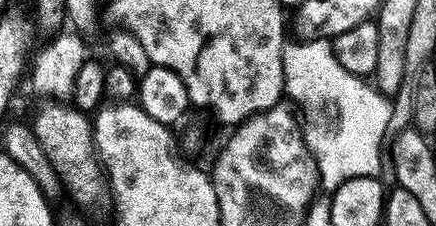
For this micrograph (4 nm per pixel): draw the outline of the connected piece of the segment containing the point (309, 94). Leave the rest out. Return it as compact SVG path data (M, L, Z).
M307 39L305 41L283 42L282 65L284 67L285 94L291 95L306 111L322 111L326 102L334 102L334 123L314 123L305 128L306 146L310 148L314 159L318 162L318 176L323 192L332 193L344 181L352 181L352 177L381 176L382 142L387 142L386 130L388 119L392 116L391 100L383 95L377 87L365 78L348 73L340 61L336 61L333 42L329 39Z

